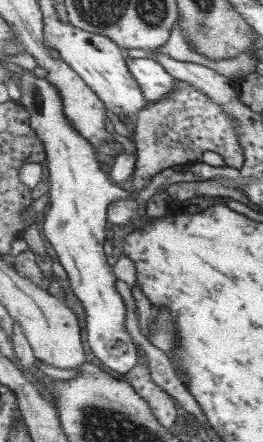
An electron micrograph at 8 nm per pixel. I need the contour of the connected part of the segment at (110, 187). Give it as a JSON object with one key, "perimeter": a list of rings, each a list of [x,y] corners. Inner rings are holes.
{"perimeter":[[[25,70],[17,76],[21,99],[18,101],[32,114],[32,128],[45,144],[47,172],[50,183],[50,206],[44,215],[44,236],[52,244],[58,259],[69,276],[70,287],[82,302],[86,314],[86,332],[92,354],[108,368],[127,375],[138,365],[138,350],[126,327],[128,316],[125,300],[116,288],[116,276],[104,252],[108,206],[116,200],[128,198],[147,201],[158,190],[176,182],[204,181],[221,176],[235,179],[239,169],[227,165],[212,167],[204,162],[188,163],[164,168],[150,178],[150,184],[138,191],[124,190],[116,185],[98,160],[97,148],[66,118],[65,104],[59,88],[48,79]]]}

